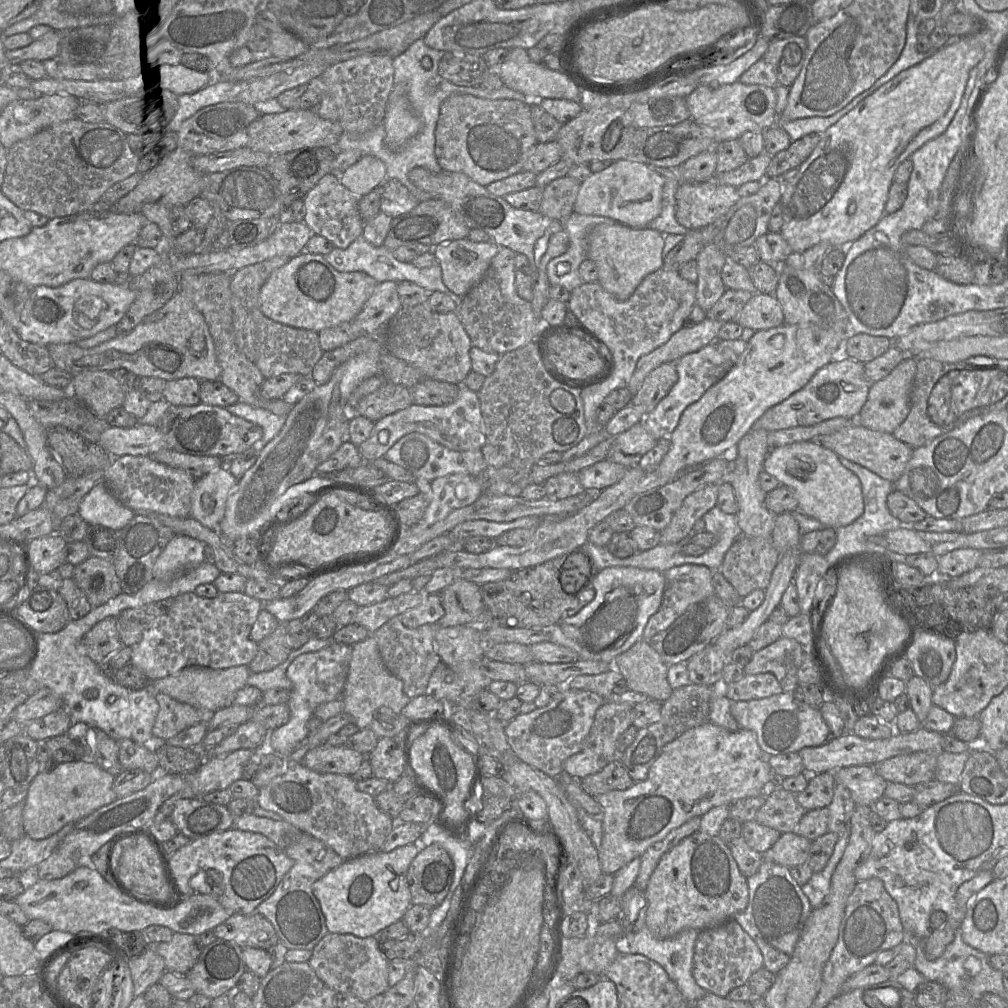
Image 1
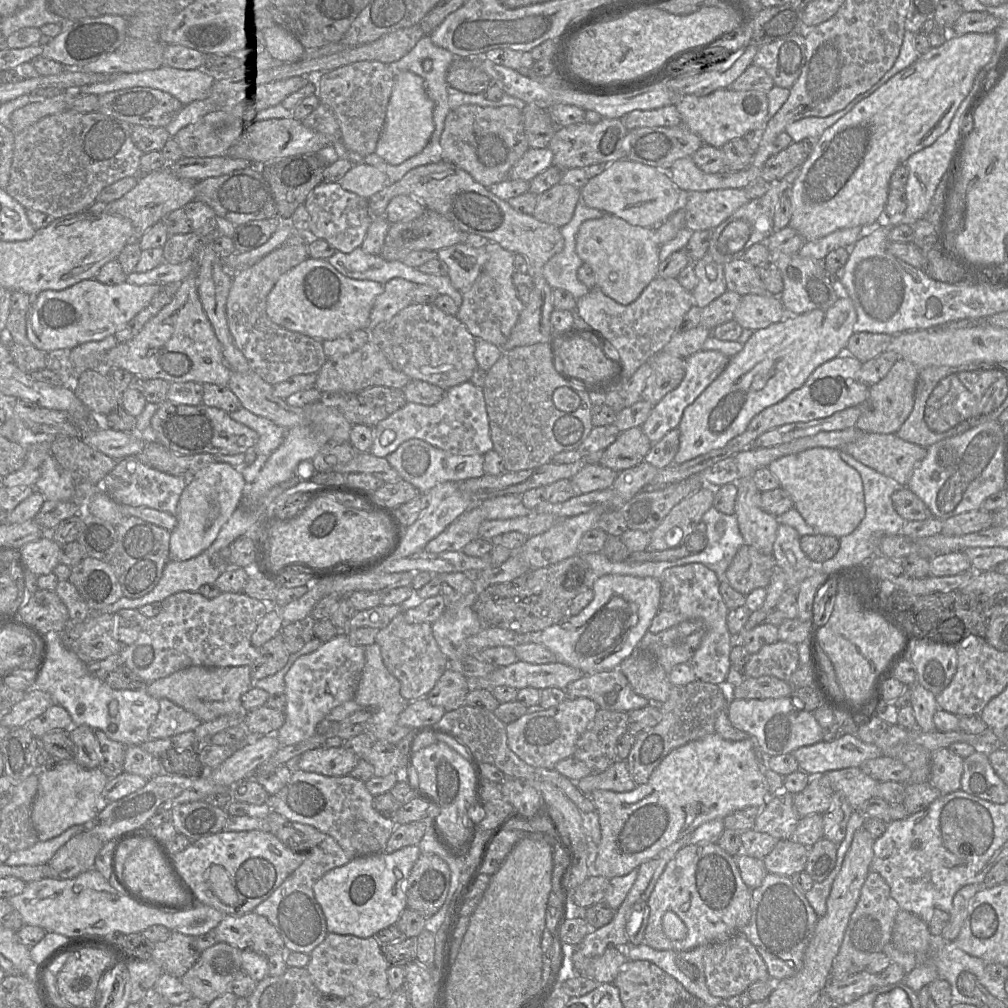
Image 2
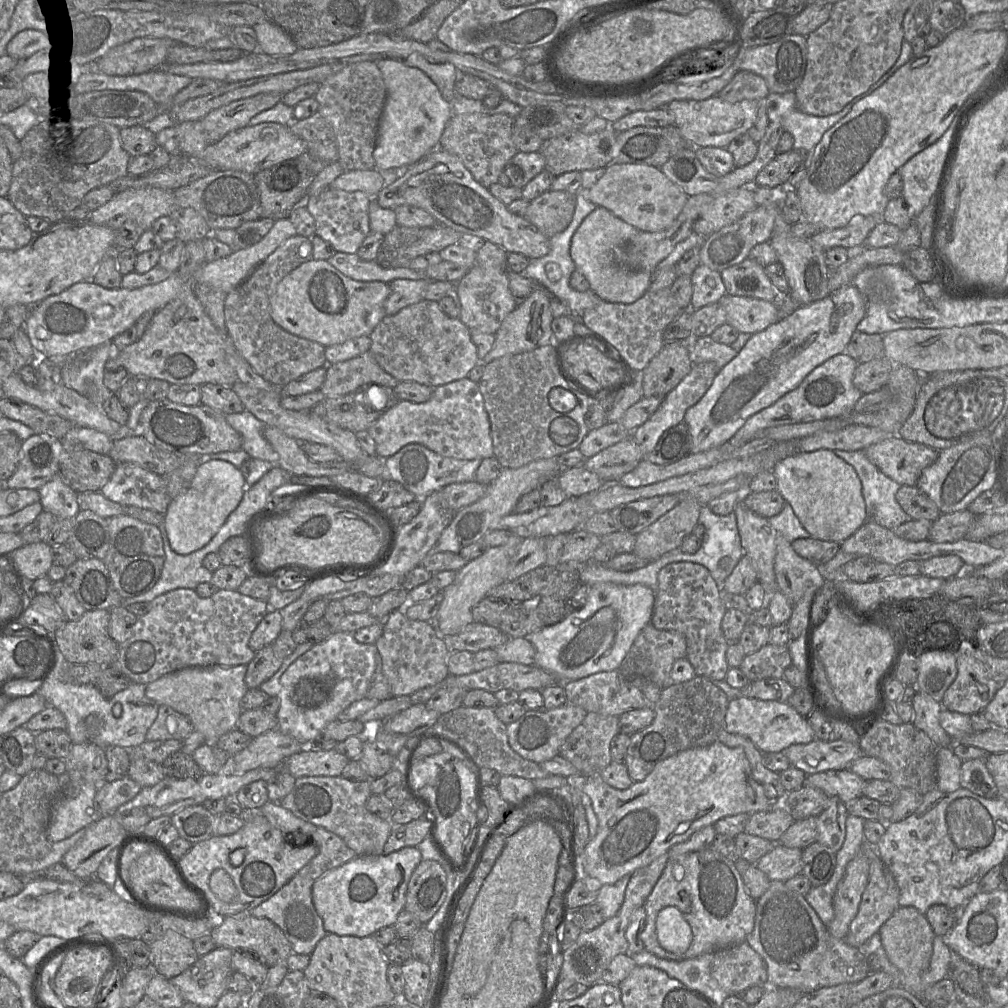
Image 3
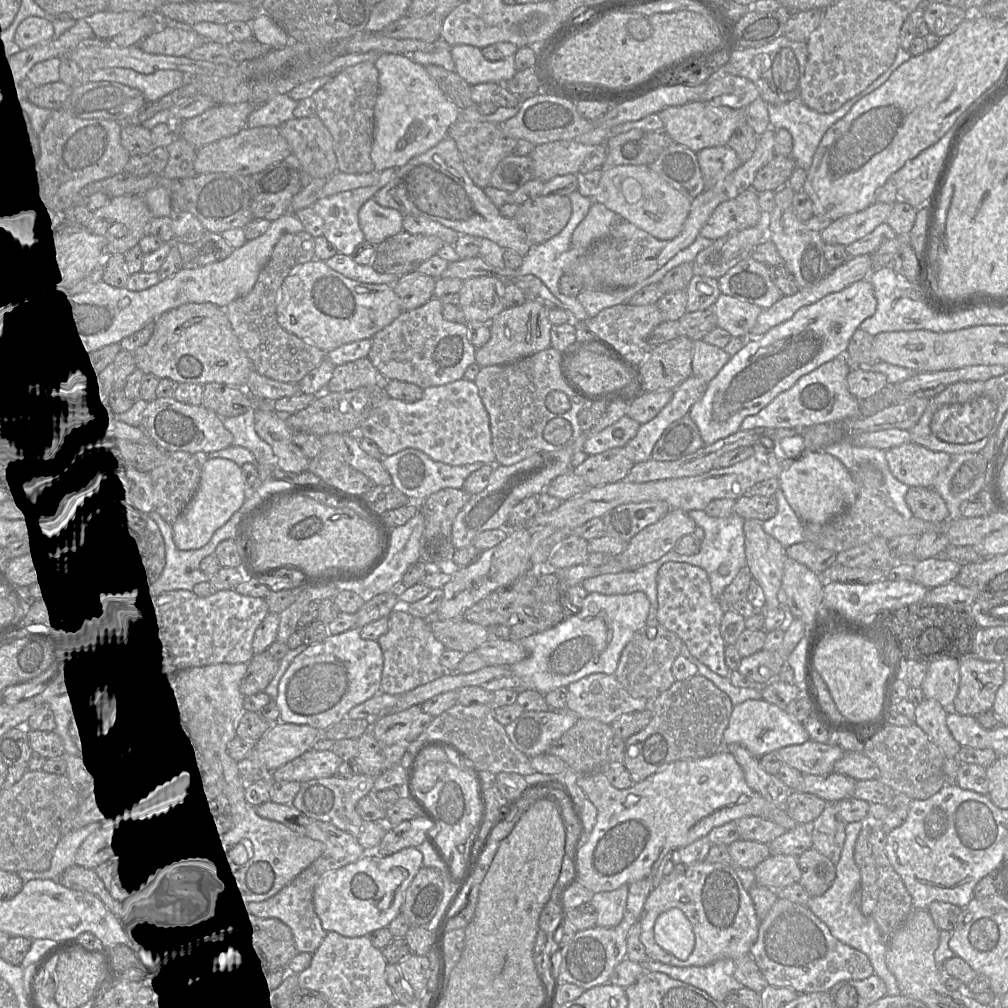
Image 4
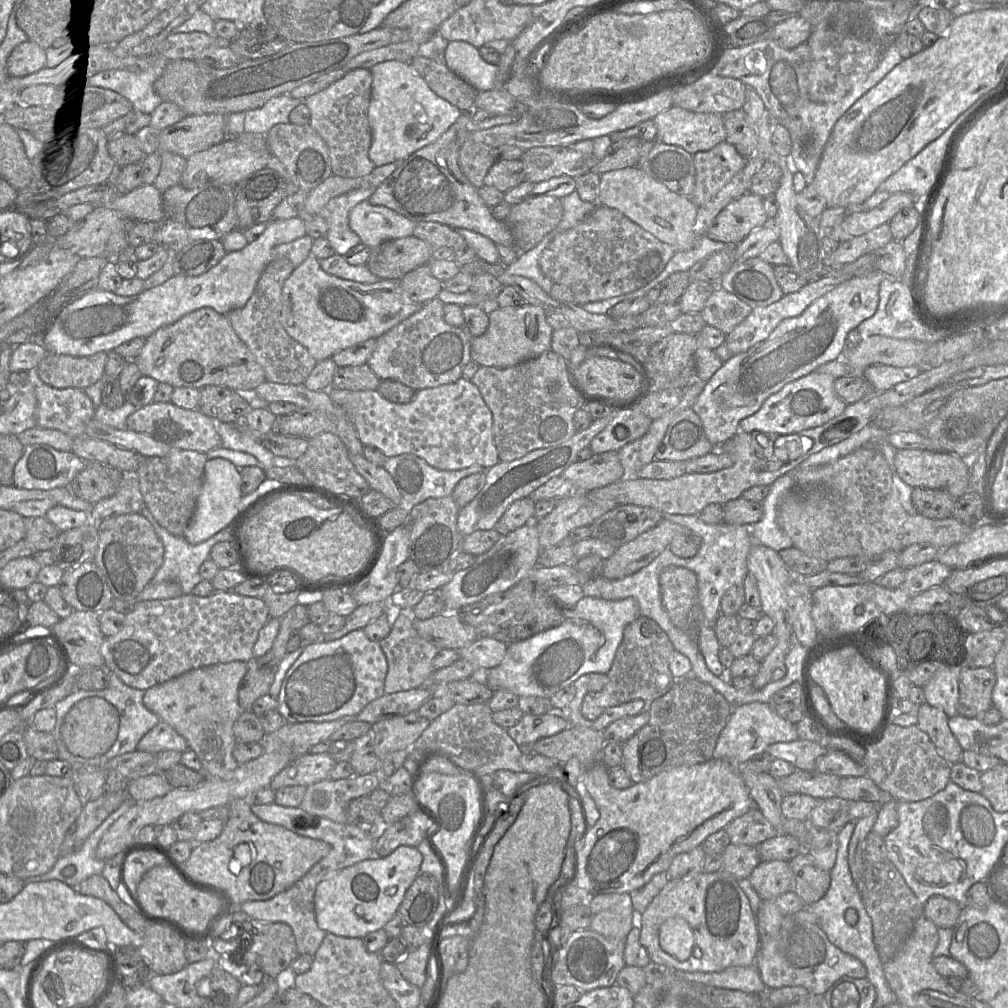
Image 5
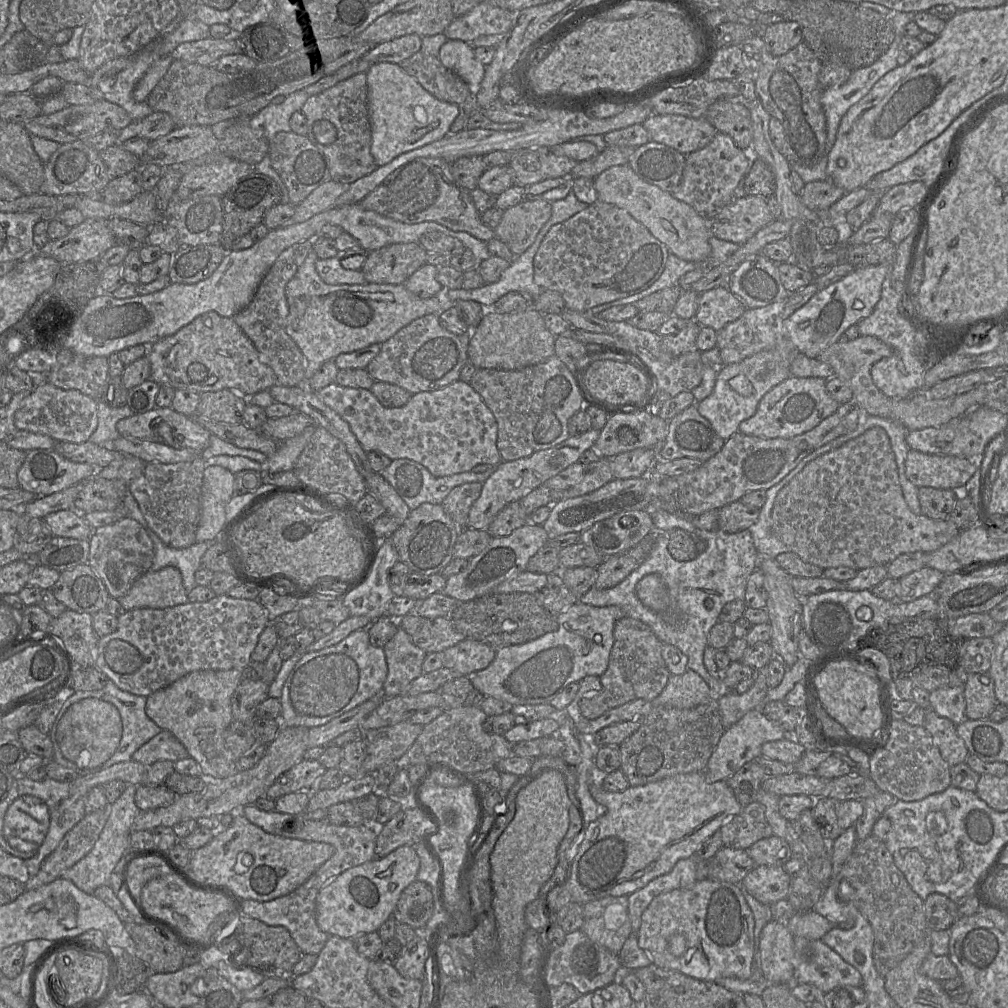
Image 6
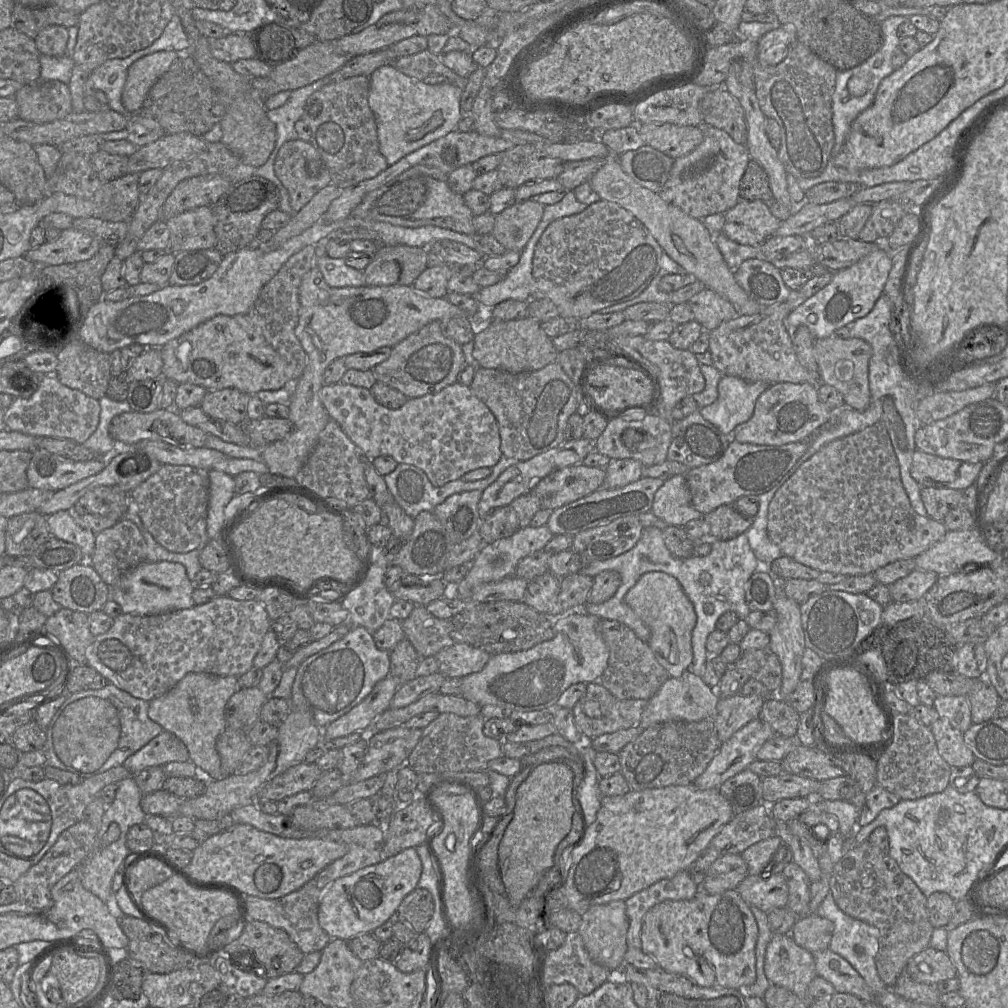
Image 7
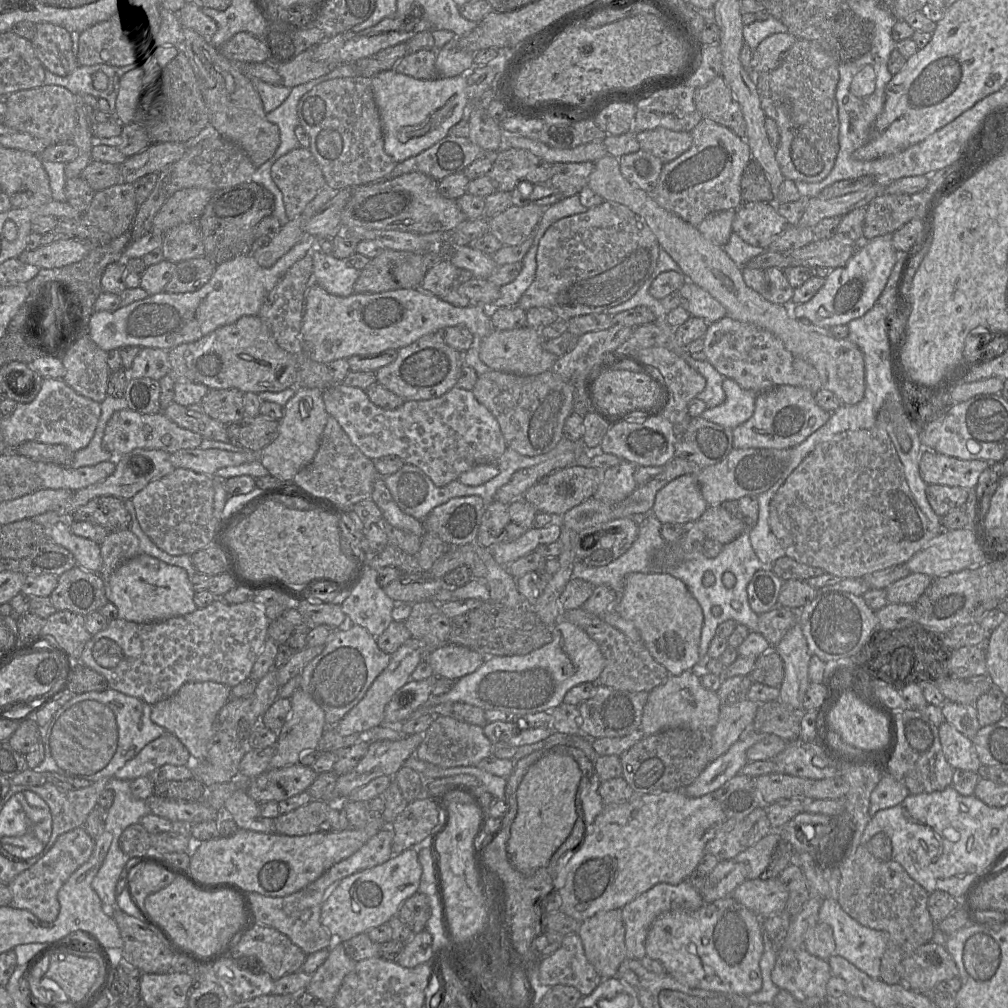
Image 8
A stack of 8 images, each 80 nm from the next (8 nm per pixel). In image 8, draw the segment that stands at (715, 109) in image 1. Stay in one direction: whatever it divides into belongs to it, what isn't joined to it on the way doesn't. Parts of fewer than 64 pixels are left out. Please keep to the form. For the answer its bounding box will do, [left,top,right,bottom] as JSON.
[636,127,692,164]

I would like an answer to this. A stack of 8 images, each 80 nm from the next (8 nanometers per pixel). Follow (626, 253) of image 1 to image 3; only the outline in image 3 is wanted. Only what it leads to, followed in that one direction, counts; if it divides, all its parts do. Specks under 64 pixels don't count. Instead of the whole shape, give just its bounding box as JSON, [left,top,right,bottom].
[570,206,652,304]

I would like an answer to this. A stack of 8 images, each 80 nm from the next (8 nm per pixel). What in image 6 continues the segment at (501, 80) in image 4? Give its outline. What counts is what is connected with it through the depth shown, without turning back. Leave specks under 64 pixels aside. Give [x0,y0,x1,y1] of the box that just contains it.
[439,40,485,93]

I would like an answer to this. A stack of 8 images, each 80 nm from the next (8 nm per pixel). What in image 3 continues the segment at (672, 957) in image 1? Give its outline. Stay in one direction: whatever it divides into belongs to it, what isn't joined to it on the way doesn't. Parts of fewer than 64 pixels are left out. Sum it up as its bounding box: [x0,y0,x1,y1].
[630,950,730,1007]

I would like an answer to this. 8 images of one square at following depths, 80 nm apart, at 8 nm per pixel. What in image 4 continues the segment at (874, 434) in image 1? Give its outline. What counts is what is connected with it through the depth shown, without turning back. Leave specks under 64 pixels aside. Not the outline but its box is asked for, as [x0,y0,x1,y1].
[885,442,951,488]

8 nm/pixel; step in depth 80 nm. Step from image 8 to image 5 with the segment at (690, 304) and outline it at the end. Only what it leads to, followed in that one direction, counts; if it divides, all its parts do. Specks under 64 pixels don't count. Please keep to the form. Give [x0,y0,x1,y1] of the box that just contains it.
[700,285,753,334]

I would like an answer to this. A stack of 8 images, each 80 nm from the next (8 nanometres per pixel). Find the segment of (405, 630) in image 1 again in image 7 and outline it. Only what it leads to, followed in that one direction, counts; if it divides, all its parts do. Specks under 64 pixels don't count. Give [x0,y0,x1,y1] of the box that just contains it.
[389,638,422,686]

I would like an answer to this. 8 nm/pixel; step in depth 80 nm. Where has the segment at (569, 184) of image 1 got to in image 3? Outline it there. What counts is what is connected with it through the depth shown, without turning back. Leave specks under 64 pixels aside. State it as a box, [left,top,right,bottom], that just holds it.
[523,190,575,238]

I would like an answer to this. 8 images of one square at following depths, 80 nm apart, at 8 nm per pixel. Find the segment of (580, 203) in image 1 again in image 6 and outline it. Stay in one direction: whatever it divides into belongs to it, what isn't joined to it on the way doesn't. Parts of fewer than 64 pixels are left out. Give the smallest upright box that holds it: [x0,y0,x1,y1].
[594,164,712,265]

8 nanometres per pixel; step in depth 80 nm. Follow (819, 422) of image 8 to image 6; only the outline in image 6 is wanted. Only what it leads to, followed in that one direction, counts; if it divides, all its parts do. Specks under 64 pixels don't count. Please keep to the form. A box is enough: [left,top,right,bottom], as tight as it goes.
[738,377,840,438]

